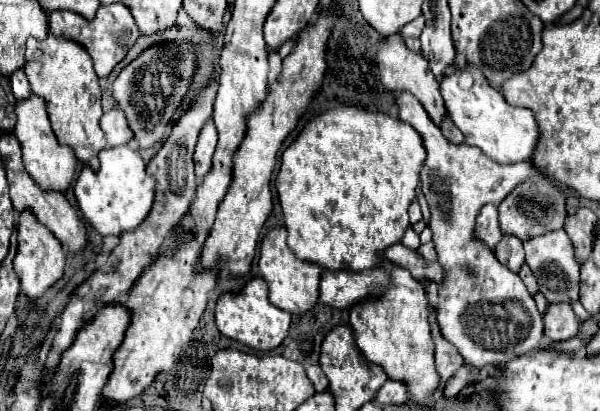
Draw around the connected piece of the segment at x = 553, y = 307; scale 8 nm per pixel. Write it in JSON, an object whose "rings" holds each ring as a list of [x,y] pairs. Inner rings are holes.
{"rings":[[[551,303],[543,315],[543,321],[545,321],[545,337],[553,341],[575,337],[581,325],[569,303]]]}

